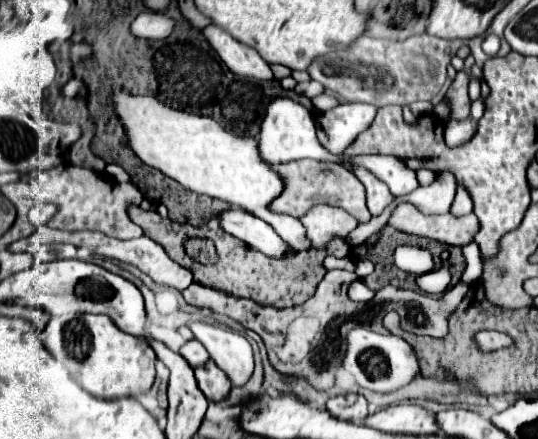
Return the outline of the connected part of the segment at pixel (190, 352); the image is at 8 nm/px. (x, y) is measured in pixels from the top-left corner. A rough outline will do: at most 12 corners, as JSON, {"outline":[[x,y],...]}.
{"outline":[[196,339],[180,349],[192,369],[210,359],[206,347]]}

